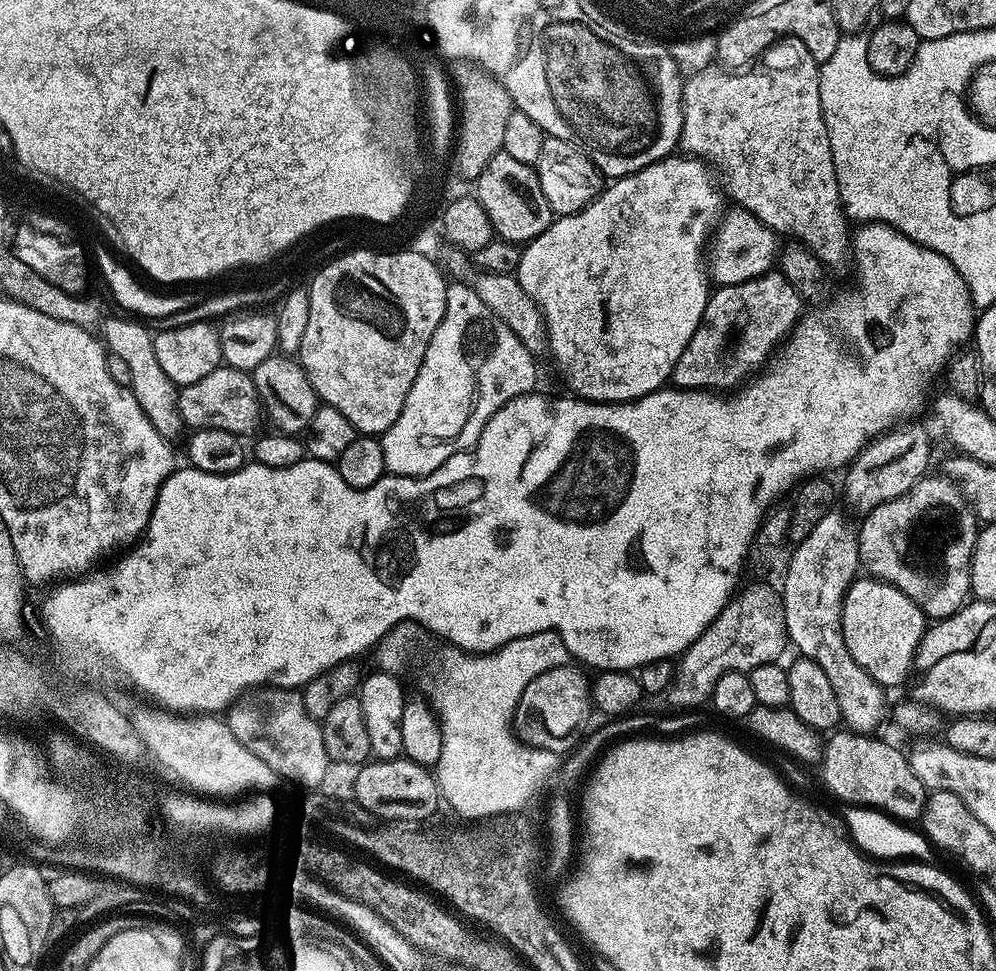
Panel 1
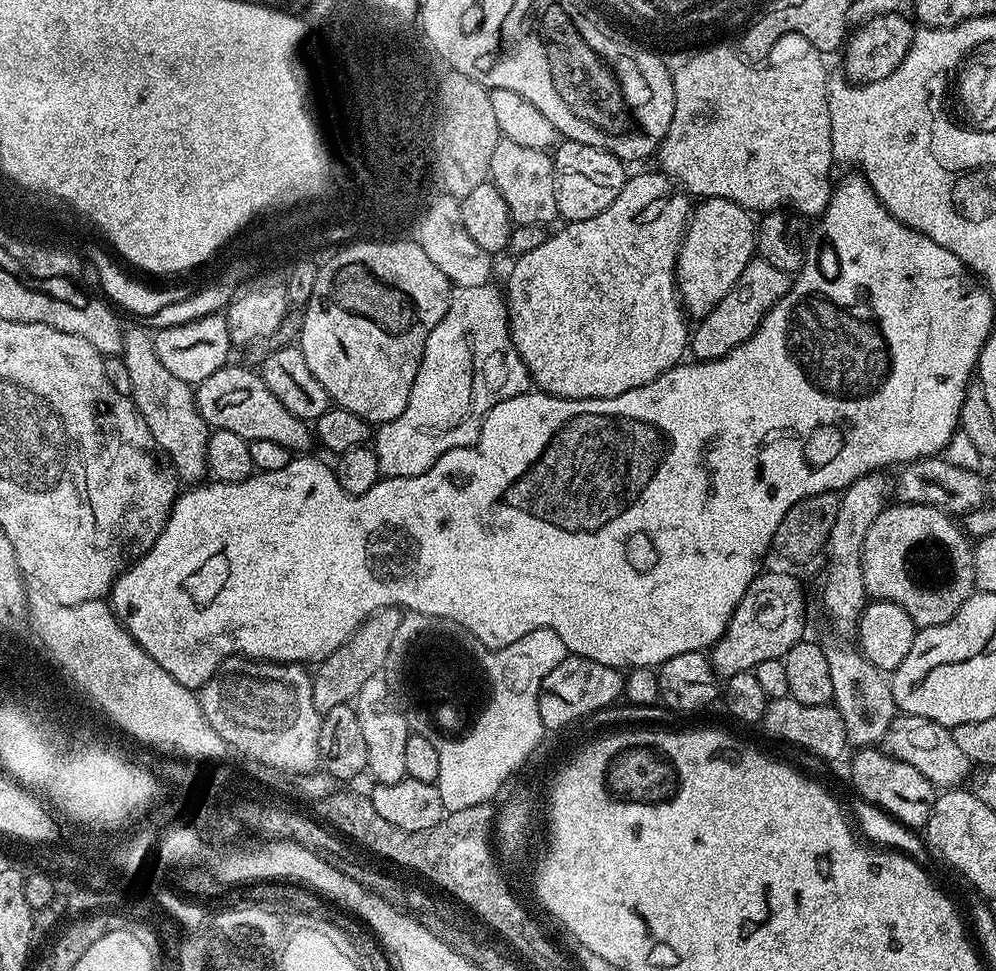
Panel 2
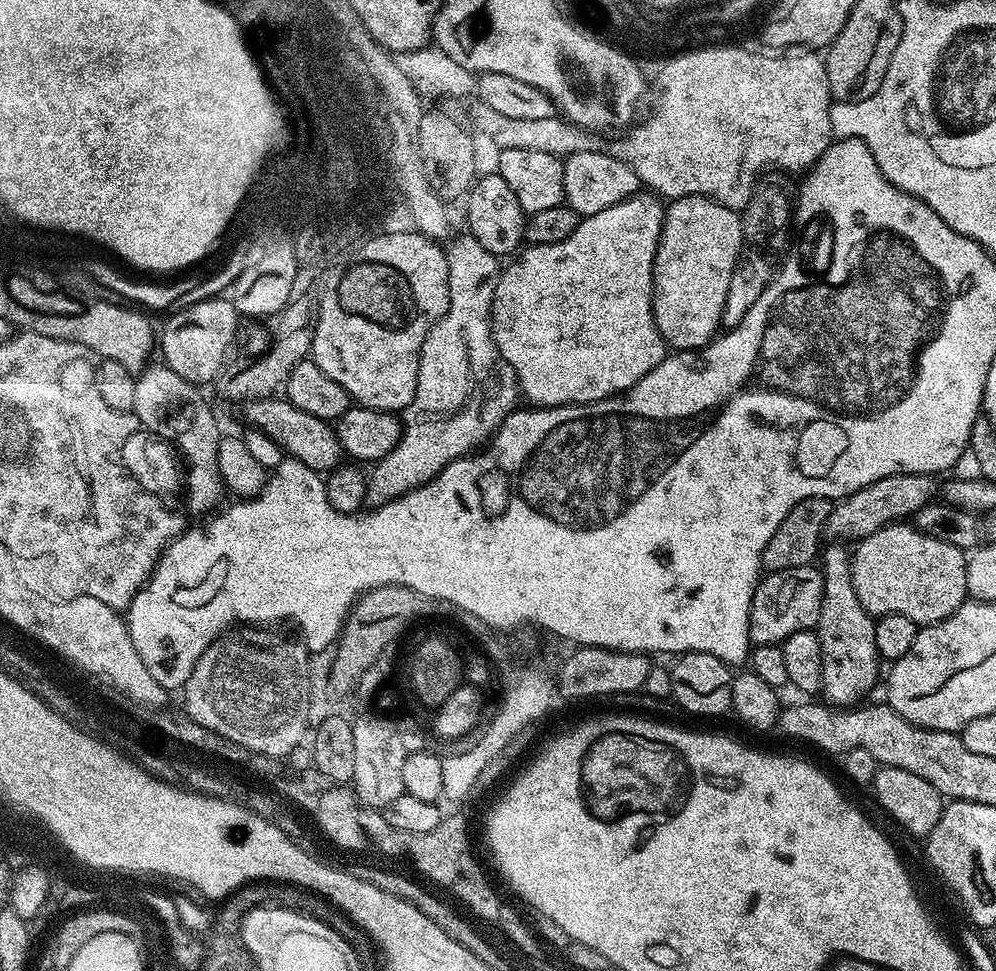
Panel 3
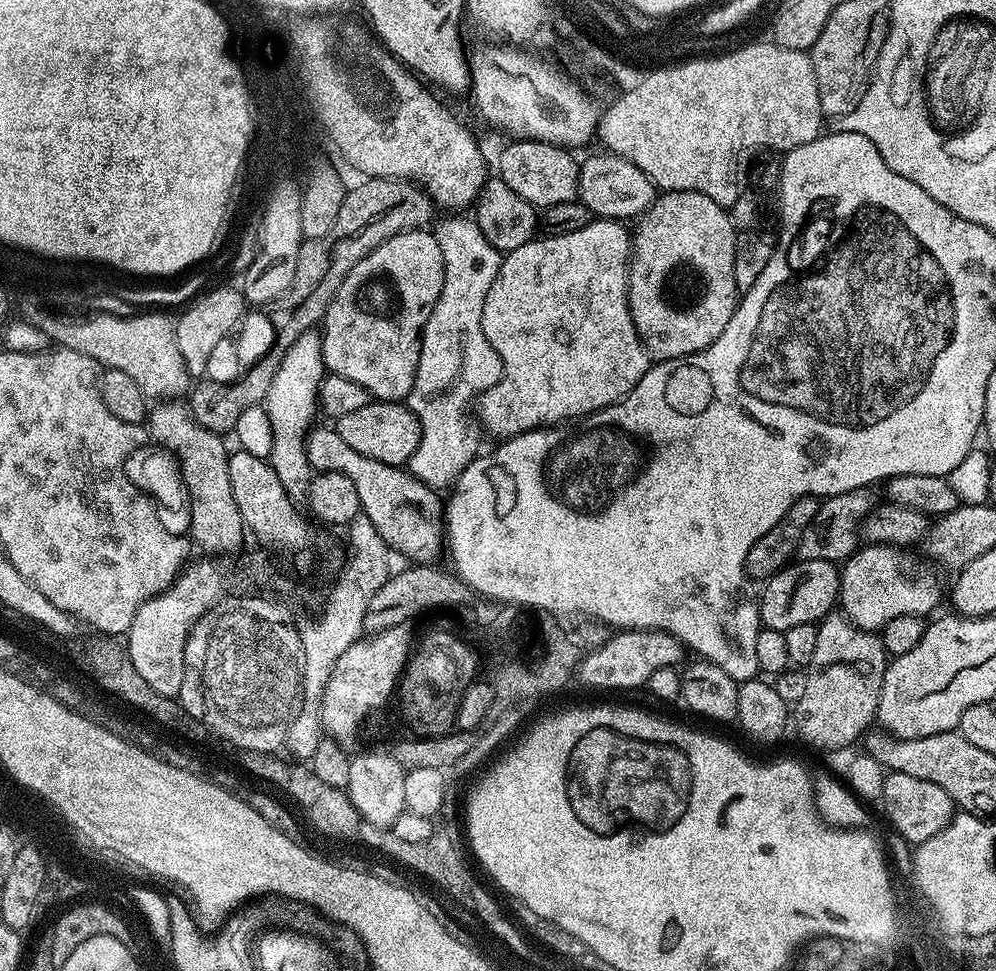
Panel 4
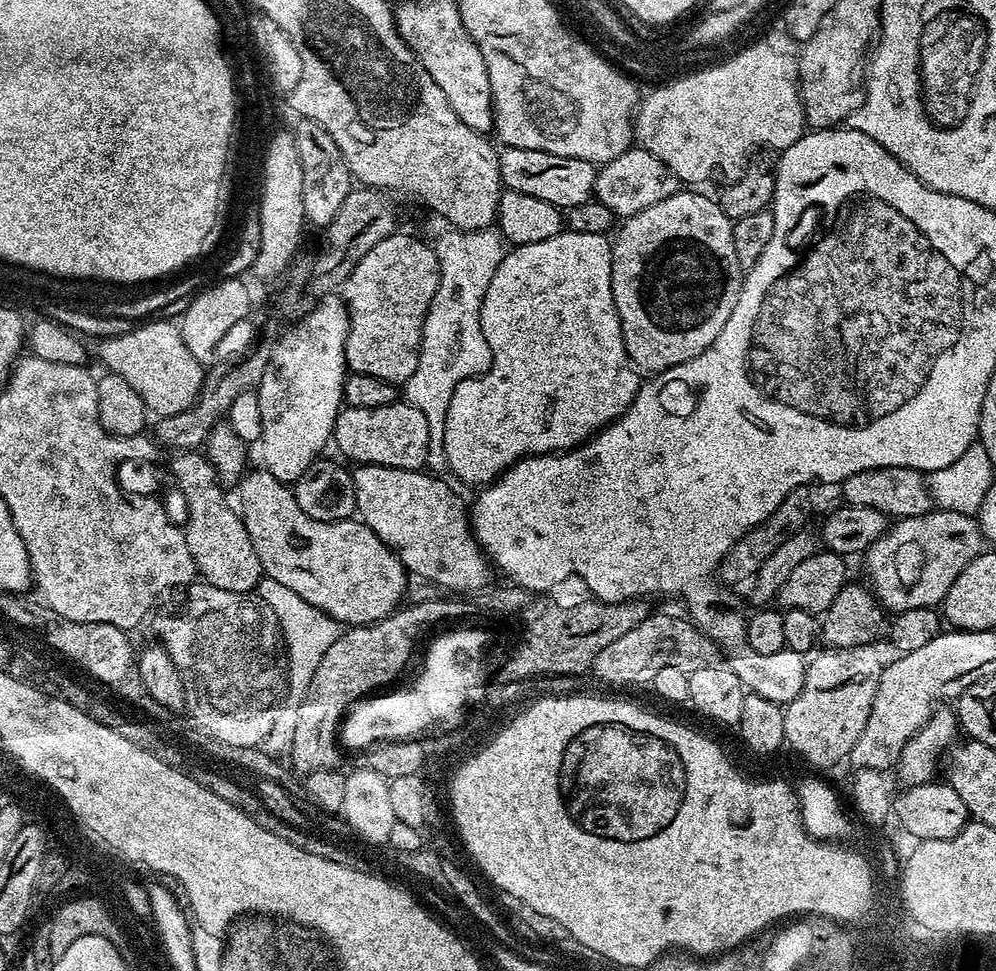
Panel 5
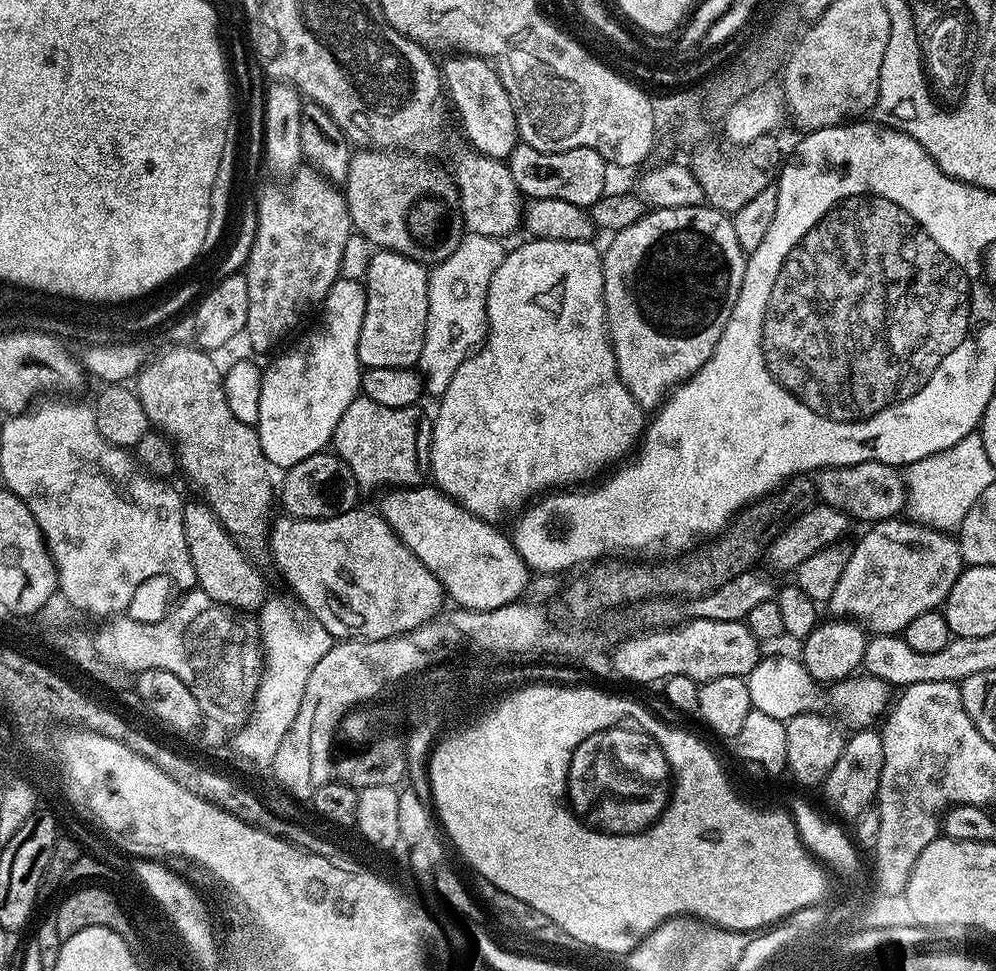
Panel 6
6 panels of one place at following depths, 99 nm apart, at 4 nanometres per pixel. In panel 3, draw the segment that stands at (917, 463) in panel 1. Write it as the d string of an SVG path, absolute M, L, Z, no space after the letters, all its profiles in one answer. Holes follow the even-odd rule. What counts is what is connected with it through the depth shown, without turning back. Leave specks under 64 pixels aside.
M832 542L823 549L824 601L814 629L822 646L822 696L827 703L836 708L857 705L863 694L868 693L879 676L880 679L882 676L882 661L878 654L878 646L874 642L876 620L864 609L862 602L858 602L858 594L854 594L852 552L844 548L847 547L843 543Z

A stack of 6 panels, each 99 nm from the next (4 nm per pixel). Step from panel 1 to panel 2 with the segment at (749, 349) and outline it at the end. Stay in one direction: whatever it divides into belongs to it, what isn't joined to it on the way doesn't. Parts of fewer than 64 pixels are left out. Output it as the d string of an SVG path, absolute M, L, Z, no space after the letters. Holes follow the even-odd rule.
M753 258L746 270L742 270L738 282L734 282L730 294L726 294L726 298L722 298L722 302L718 302L718 306L714 306L710 314L702 317L697 328L695 325L691 329L691 355L694 354L696 360L717 360L730 354L730 350L740 344L746 343L758 330L764 315L787 294L789 283L788 274L764 259Z

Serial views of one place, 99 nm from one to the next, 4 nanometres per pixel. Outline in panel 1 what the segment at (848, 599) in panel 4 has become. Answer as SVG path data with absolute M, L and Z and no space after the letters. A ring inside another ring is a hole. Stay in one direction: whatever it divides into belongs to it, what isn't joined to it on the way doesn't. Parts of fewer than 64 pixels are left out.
M943 474L925 475L923 480L913 486L906 494L894 498L889 504L878 506L872 512L863 517L858 524L860 538L860 562L863 571L869 577L886 582L902 594L910 597L924 612L929 621L944 620L947 616L953 616L959 608L963 608L969 599L972 590L971 572L964 576L964 556L968 556L968 548L974 550L975 542L972 541L972 522L977 519L974 510L968 505L968 499L960 493L960 488L953 480L949 480ZM924 516L932 516L936 524L948 524L952 532L928 532L928 536L936 536L936 540L928 540L932 548L940 548L940 544L952 544L956 552L928 552L928 560L932 560L932 568L948 568L948 564L956 564L956 592L948 592L948 588L935 588L934 582L948 584L948 572L944 576L931 575L928 584L912 584L912 552L900 552L900 548L912 548L912 532L904 536L904 528L912 528L912 520L924 520ZM940 556L944 556L944 564L940 564ZM868 571L868 572L867 572Z

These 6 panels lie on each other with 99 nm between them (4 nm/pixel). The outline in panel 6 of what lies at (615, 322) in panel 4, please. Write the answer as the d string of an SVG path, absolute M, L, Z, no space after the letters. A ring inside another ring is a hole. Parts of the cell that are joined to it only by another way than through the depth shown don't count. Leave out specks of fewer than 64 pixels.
M531 238L525 241L525 244L518 245L513 252L511 249L505 255L502 266L494 270L494 278L490 278L488 287L486 339L479 350L464 360L462 366L458 366L458 370L454 370L454 378L450 378L450 386L446 386L444 395L439 397L437 404L440 405L437 406L436 416L434 415L432 420L430 476L435 487L445 492L451 500L458 502L466 510L470 510L470 514L489 522L500 522L503 516L511 517L519 513L529 501L549 490L564 490L569 486L583 485L588 482L583 480L596 475L599 477L605 470L619 465L637 447L646 427L645 409L641 408L640 403L632 397L630 390L626 390L616 369L614 350L608 337L608 315L604 309L604 271L602 270L604 258L601 249L599 247L596 249L595 243L592 242Z

